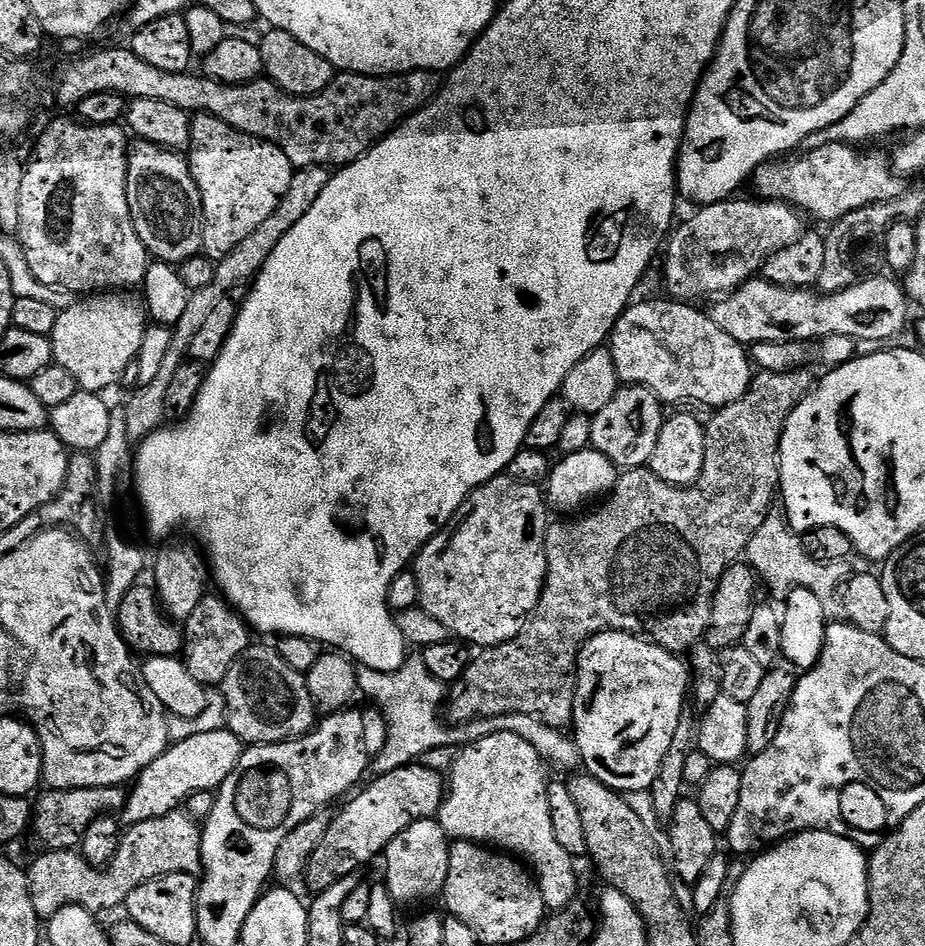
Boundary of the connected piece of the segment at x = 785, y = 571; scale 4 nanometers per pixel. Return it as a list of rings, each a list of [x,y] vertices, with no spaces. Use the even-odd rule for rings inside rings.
[[[777,511],[769,512],[766,522],[758,528],[758,533],[748,543],[745,552],[747,563],[756,570],[757,575],[769,583],[769,588],[776,594],[786,594],[798,583],[808,588],[817,596],[818,602],[822,602],[822,610],[829,621],[836,622],[844,616],[844,593],[840,583],[845,579],[845,563],[843,561],[830,562],[821,565],[815,561],[804,548],[803,539],[792,532],[785,524],[783,517],[777,515]],[[805,578],[805,580],[801,580]]]

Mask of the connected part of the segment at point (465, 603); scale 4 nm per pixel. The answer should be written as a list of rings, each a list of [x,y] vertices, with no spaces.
[[[501,474],[492,480],[487,480],[481,488],[475,488],[464,499],[462,506],[451,522],[426,547],[420,550],[420,555],[414,561],[414,571],[420,587],[419,607],[424,608],[426,614],[434,614],[434,618],[438,618],[438,622],[442,622],[442,626],[446,626],[449,634],[469,646],[475,646],[477,649],[483,650],[497,648],[499,644],[510,642],[524,629],[532,613],[536,611],[540,595],[544,592],[544,579],[548,576],[548,563],[546,562],[546,534],[550,523],[548,512],[550,513],[550,505],[541,485],[538,484],[518,482],[513,476]]]

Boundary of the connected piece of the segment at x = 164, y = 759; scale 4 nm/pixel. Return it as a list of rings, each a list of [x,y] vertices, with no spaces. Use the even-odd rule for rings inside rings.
[[[227,728],[174,742],[136,778],[134,790],[129,791],[128,801],[120,813],[121,823],[132,827],[138,822],[152,821],[177,811],[194,793],[217,791],[233,773],[243,749],[243,741]]]

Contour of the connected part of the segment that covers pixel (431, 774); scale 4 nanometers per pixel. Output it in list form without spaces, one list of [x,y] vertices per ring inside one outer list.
[[[421,762],[408,764],[385,776],[376,776],[373,781],[369,788],[361,787],[347,801],[349,804],[340,813],[337,811],[333,815],[330,830],[326,830],[326,838],[322,838],[322,846],[314,850],[306,873],[306,881],[308,880],[313,893],[330,890],[330,886],[334,886],[334,882],[338,882],[343,876],[359,873],[361,871],[359,868],[366,867],[379,852],[381,855],[387,849],[388,844],[394,842],[394,838],[404,835],[404,831],[412,827],[413,820],[433,819],[439,813],[440,806],[446,797],[445,777],[441,773],[428,769]]]

